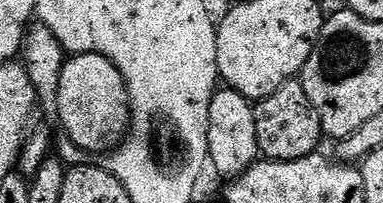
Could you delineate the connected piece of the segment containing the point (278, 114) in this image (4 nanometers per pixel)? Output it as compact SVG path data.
M298 81L284 83L270 97L259 100L253 106L254 129L258 133L260 155L265 160L298 161L307 155L315 155L321 150L320 139L325 138L322 121L306 97L306 89Z

